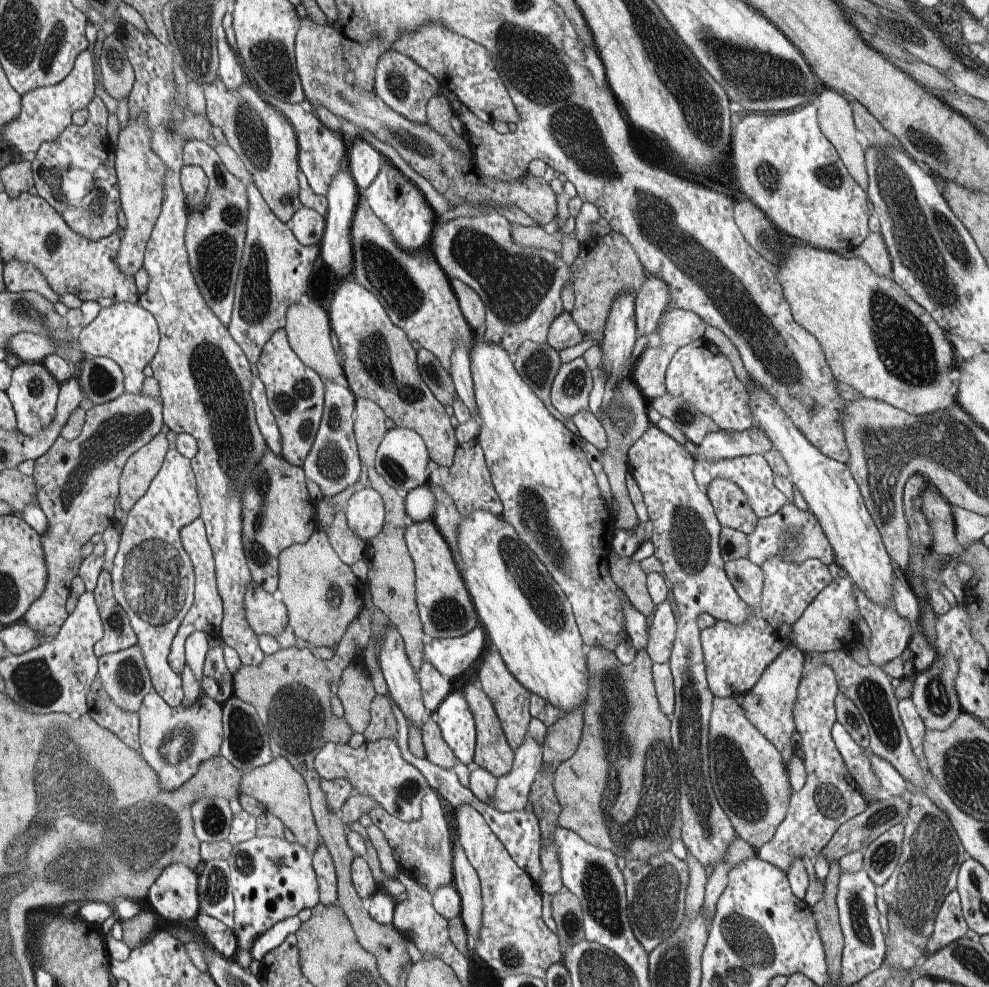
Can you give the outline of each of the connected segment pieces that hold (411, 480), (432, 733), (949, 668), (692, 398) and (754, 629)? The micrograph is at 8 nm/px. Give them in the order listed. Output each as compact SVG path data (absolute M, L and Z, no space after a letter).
M395 427L389 430L382 439L375 456L376 472L393 485L398 491L410 492L413 488L428 482L428 453L425 439L414 429L408 427Z
M431 716L427 717L422 725L422 736L424 737L426 759L439 767L452 769L457 760L457 755L449 747L449 744L446 744L440 725L432 720Z
M952 653L938 654L937 659L924 672L915 676L910 699L928 731L946 730L962 712L955 689L958 667Z
M701 341L680 347L667 366L665 385L672 396L682 397L687 403L694 403L705 416L712 418L720 429L746 431L754 425L751 396L736 377L730 360L714 344Z
M772 557L760 568L765 575L764 591L756 608L751 607L749 621L735 625L717 617L712 626L701 630L709 687L715 697L736 698L752 691L769 664L792 644L793 624L833 579L828 566L818 559L794 564Z

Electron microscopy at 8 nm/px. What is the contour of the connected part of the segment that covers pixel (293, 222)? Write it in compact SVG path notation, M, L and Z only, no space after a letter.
M302 207L287 224L303 245L310 246L321 243L325 229L325 217L316 210Z

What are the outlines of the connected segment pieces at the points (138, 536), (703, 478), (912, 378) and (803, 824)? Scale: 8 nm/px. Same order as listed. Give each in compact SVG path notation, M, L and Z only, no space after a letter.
M177 432L167 433L169 449L144 496L125 514L112 568L113 589L137 632L153 688L169 705L184 703L181 675L169 663L173 640L194 596L194 568L182 546L180 529L201 516L200 491L192 460L177 451Z
M744 455L736 456L736 458L718 458L718 459L699 459L698 460L698 482L697 484L702 484L702 488L706 488L708 484L716 477L722 477L725 479L732 479L744 492L749 500L750 506L753 511L757 513L758 517L769 517L776 514L785 504L790 503L787 496L777 488L774 484L773 478L775 477L774 472L770 469L768 462L762 455Z
M793 239L786 241L787 254L783 260L778 264L779 273L778 278L784 288L786 300L792 306L792 313L794 320L803 326L814 338L825 352L825 357L828 366L831 368L835 380L844 382L852 388L856 388L863 397L867 399L876 399L884 402L897 409L902 409L910 415L927 415L948 407L955 405L957 402L956 392L954 392L954 379L950 376L954 372L955 356L954 348L950 340L945 336L945 330L924 310L917 302L914 302L904 292L901 286L896 284L892 277L885 277L876 274L862 259L854 257L845 259L837 252L827 251L824 249L813 247L812 245L804 244Z
M819 665L817 669L812 669L804 674L798 687L796 702L793 706L793 719L797 734L797 747L804 752L803 763L806 770L806 782L799 792L794 792L789 802L789 814L786 815L784 822L777 828L776 835L766 843L764 847L757 849L758 858L773 864L785 873L788 872L792 862L796 859L810 858L815 859L821 854L822 848L830 842L834 833L847 820L858 816L868 808L869 803L863 797L856 781L850 776L849 770L836 748L834 739L831 735L832 727L837 722L835 711L835 698L838 696L838 681L834 671L828 665Z

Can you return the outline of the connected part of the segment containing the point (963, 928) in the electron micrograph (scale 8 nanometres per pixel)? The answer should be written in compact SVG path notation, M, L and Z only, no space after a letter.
M952 892L946 898L946 902L943 902L934 918L933 933L923 949L923 956L926 958L938 949L944 948L947 944L964 937L969 929L961 909L958 892Z

